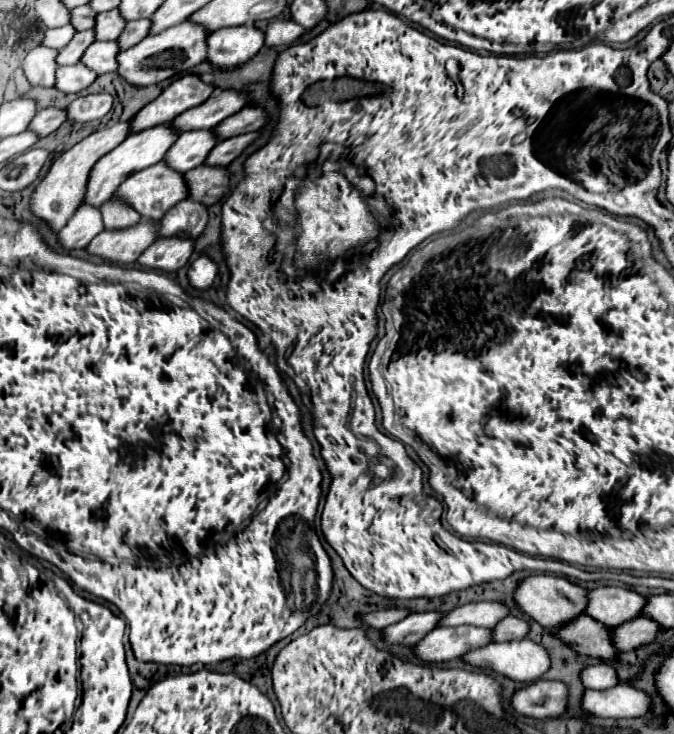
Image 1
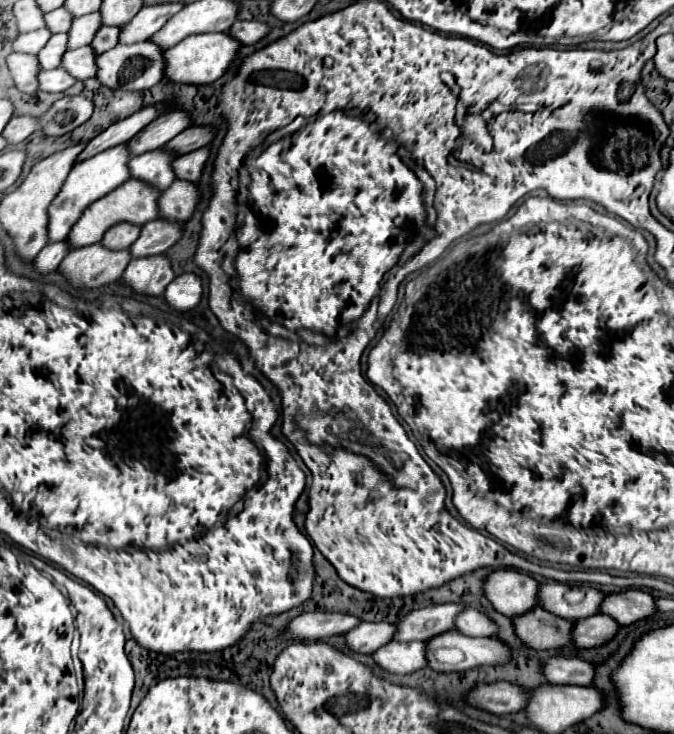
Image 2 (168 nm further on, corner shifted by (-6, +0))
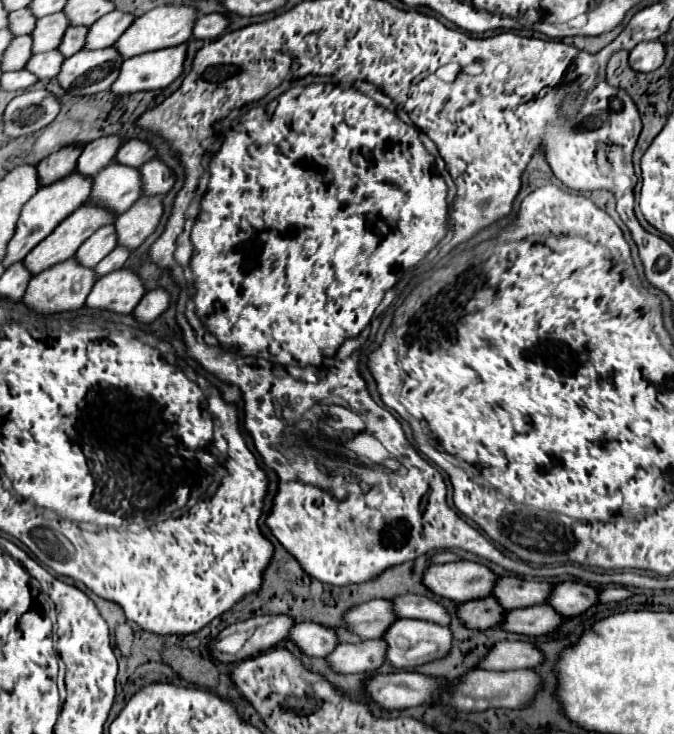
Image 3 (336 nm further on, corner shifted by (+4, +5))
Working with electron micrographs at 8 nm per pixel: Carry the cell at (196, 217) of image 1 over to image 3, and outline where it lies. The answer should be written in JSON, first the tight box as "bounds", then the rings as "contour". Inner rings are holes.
{"bounds":[94,246,132,278],"contour":[[[116,246],[104,260],[100,260],[100,264],[94,268],[94,270],[96,270],[96,276],[100,278],[100,276],[104,276],[104,274],[108,274],[108,272],[112,272],[112,270],[118,270],[120,266],[124,266],[124,262],[130,258],[130,254],[132,254],[132,250],[124,250],[122,246]]]}

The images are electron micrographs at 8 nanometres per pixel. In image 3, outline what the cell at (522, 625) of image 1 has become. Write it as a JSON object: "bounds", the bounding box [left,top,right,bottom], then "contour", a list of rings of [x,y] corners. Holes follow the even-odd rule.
{"bounds":[392,594,452,626],"contour":[[[404,594],[404,596],[394,598],[392,602],[394,602],[394,610],[396,610],[398,618],[418,618],[418,620],[436,622],[442,626],[448,626],[452,620],[448,610],[428,596]]]}

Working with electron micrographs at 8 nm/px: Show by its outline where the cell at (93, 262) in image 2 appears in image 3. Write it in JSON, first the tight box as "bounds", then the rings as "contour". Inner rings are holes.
{"bounds":[24,258,96,314],"contour":[[[68,258],[64,262],[58,262],[52,268],[48,268],[46,272],[36,274],[30,280],[28,290],[24,294],[24,302],[28,306],[32,306],[34,310],[42,312],[42,314],[64,312],[64,310],[78,310],[86,302],[94,282],[96,282],[96,272],[92,268],[82,266],[80,262],[76,262],[76,258]]]}

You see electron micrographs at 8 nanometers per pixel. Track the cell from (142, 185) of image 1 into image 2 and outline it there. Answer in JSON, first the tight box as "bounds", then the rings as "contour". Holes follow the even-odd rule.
{"bounds":[68,179,158,249],"contour":[[[128,179],[118,189],[110,191],[106,197],[98,199],[96,203],[92,203],[82,213],[82,217],[78,219],[78,223],[72,227],[72,231],[68,235],[68,247],[70,249],[80,249],[80,247],[86,247],[86,245],[100,243],[104,233],[114,223],[120,223],[120,221],[142,227],[144,223],[154,219],[154,203],[158,203],[158,191],[154,191],[154,187],[142,187],[142,183],[138,183],[136,179]]]}

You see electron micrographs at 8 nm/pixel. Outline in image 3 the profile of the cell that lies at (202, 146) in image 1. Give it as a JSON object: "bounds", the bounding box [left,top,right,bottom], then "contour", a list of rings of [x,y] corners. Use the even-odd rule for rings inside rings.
{"bounds":[88,162,142,214],"contour":[[[110,162],[94,178],[88,202],[106,206],[116,214],[124,214],[142,196],[142,174],[130,166],[116,166]]]}

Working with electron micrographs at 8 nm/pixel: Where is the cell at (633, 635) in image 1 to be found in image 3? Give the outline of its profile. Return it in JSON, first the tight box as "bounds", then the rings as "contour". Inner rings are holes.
{"bounds":[500,606,566,636],"contour":[[[532,606],[518,608],[506,614],[506,622],[500,626],[506,632],[518,632],[526,636],[546,636],[556,632],[566,618],[556,614],[556,610],[548,610],[548,606]]]}

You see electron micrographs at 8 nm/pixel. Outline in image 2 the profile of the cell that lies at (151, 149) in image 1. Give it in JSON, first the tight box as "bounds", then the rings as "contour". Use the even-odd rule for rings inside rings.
{"bounds":[48,145,130,243],"contour":[[[118,145],[110,151],[98,153],[92,159],[86,159],[72,167],[70,175],[66,177],[60,193],[54,197],[54,203],[48,207],[48,243],[64,241],[72,229],[72,225],[80,219],[82,211],[90,207],[100,197],[114,191],[122,181],[130,179],[130,173],[126,173],[126,163],[130,161],[130,155],[126,155],[126,145]]]}

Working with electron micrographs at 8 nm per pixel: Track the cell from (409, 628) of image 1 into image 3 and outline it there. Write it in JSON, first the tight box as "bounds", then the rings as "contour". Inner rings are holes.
{"bounds":[288,622,340,656],"contour":[[[316,622],[296,624],[288,638],[308,656],[328,656],[340,644],[334,628]]]}

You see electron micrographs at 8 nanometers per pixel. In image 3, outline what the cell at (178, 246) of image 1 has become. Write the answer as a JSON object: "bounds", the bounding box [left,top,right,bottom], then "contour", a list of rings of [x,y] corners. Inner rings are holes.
{"bounds":[86,268,146,314],"contour":[[[120,268],[120,270],[114,270],[102,276],[94,284],[86,300],[86,306],[94,310],[108,308],[112,312],[128,314],[136,308],[144,292],[146,288],[144,288],[144,280],[140,278],[140,274],[132,268]]]}

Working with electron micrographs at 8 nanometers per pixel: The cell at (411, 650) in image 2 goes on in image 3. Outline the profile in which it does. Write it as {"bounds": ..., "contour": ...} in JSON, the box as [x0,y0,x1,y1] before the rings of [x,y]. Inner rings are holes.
{"bounds":[330,640,384,674],"contour":[[[362,640],[358,644],[340,644],[330,656],[330,666],[344,674],[374,672],[384,666],[384,640]]]}

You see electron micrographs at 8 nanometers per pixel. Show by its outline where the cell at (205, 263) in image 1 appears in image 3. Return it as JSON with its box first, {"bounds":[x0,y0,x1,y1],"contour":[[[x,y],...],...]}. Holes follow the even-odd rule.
{"bounds":[134,288,170,324],"contour":[[[154,288],[150,292],[144,294],[144,298],[140,300],[140,304],[134,308],[134,316],[144,322],[150,324],[152,320],[156,320],[162,312],[166,312],[170,306],[170,294],[164,288]]]}

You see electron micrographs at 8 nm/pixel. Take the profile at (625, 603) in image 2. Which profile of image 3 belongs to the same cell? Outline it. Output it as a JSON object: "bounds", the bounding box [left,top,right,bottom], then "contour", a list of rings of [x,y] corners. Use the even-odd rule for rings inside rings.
{"bounds":[548,582,600,616],"contour":[[[562,582],[554,588],[548,604],[564,616],[580,616],[600,602],[600,588],[584,582]]]}

